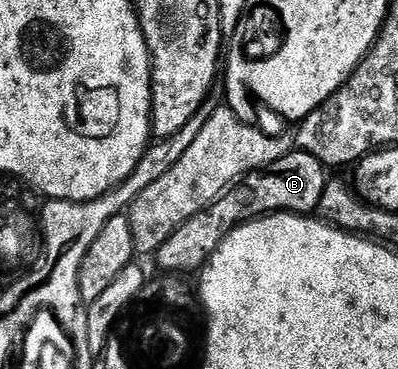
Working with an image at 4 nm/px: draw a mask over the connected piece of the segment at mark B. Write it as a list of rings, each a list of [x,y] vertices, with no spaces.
[[[293,149],[291,154],[282,156],[282,160],[274,160],[274,164],[250,172],[235,186],[225,190],[222,197],[198,212],[198,216],[186,220],[186,224],[182,224],[182,228],[178,228],[174,236],[170,236],[170,240],[156,250],[154,261],[161,266],[161,271],[169,274],[195,275],[207,266],[228,233],[244,223],[255,222],[258,218],[277,212],[308,216],[319,211],[322,192],[328,181],[330,174],[324,163],[305,150]]]

